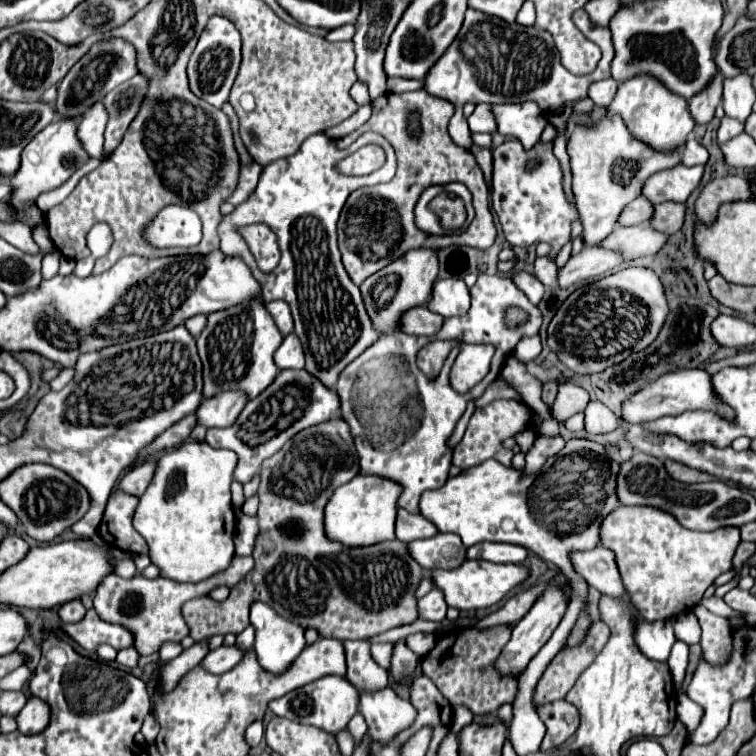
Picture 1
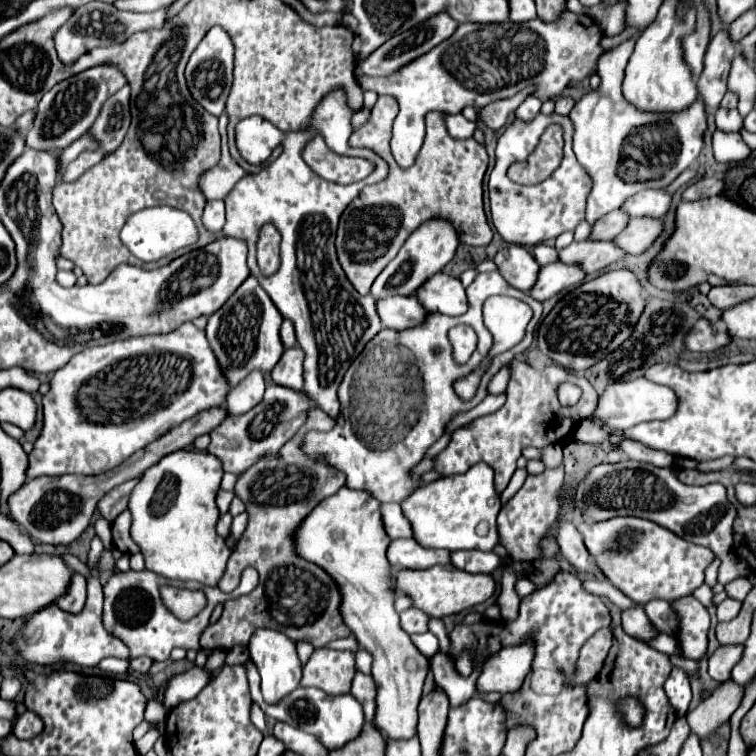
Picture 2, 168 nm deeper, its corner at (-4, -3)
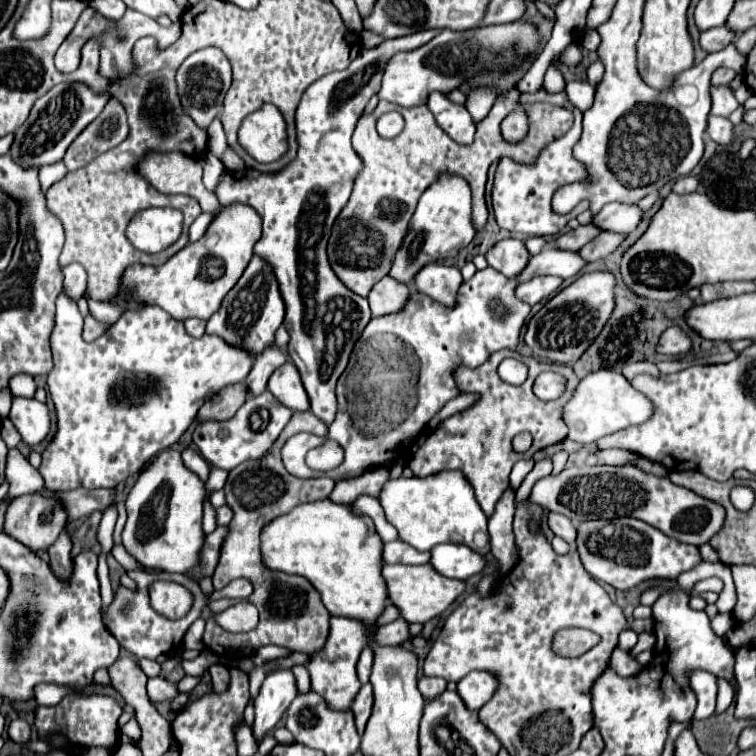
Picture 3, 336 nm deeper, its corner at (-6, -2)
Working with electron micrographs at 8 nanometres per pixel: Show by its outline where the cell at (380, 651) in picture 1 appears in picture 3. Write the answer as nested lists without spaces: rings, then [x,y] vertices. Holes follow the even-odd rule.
[[[365,646],[363,652],[361,652],[361,656],[359,656],[359,662],[357,662],[357,674],[359,674],[361,684],[369,682],[371,666],[373,666],[373,650],[369,646]]]

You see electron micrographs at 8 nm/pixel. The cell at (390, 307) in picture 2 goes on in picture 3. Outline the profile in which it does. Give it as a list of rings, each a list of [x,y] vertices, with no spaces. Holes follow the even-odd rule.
[[[385,276],[373,286],[373,290],[367,296],[371,314],[373,316],[385,316],[385,314],[393,314],[393,312],[401,310],[407,296],[409,296],[407,284],[401,284],[395,278]]]

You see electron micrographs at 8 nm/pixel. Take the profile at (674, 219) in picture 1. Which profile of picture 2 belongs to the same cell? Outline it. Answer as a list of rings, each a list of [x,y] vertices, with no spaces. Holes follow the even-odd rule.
[[[635,217],[629,221],[627,229],[615,237],[615,243],[629,253],[647,251],[655,239],[663,233],[663,221],[651,217]]]

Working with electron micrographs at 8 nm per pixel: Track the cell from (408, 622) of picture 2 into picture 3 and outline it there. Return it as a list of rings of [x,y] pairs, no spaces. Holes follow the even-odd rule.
[[[397,618],[395,622],[389,622],[385,626],[381,626],[377,630],[377,634],[373,636],[375,642],[381,646],[397,646],[405,640],[409,640],[409,628],[407,628],[407,622],[403,618]]]

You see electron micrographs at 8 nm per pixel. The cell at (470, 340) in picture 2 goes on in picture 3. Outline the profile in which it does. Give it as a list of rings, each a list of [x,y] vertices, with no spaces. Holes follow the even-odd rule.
[[[499,350],[499,352],[491,354],[489,360],[485,364],[481,364],[479,368],[470,369],[460,366],[459,370],[455,372],[455,381],[459,392],[461,394],[465,394],[465,392],[479,394],[479,400],[471,408],[441,420],[435,426],[435,430],[431,432],[431,436],[411,456],[407,466],[413,470],[415,476],[437,474],[439,470],[461,470],[463,476],[473,486],[473,492],[475,492],[475,498],[477,498],[481,510],[485,512],[487,518],[491,518],[497,500],[509,486],[509,472],[511,472],[513,464],[521,458],[533,458],[533,454],[537,450],[541,450],[549,444],[557,444],[567,436],[567,426],[561,418],[561,408],[571,398],[571,392],[559,400],[543,402],[531,390],[535,378],[545,370],[555,370],[561,376],[565,376],[567,390],[575,388],[579,382],[579,378],[573,374],[571,366],[557,364],[557,362],[539,362],[533,356],[529,356],[529,358],[519,356],[513,350]],[[507,356],[513,356],[529,366],[529,378],[525,380],[525,384],[513,386],[499,378],[497,366]],[[519,432],[529,432],[533,436],[533,446],[525,454],[517,454],[511,446],[513,436]]]

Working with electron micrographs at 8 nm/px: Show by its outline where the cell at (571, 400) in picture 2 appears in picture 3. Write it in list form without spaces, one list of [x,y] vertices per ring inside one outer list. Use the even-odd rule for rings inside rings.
[[[555,372],[539,374],[535,384],[533,384],[533,392],[541,400],[555,400],[563,394],[563,390],[565,390],[565,378],[555,374]]]

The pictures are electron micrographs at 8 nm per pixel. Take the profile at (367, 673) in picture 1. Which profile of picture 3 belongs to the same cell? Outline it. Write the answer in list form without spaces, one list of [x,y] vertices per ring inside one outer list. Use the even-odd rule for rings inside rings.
[[[365,684],[359,690],[359,694],[357,694],[357,698],[351,706],[351,712],[355,716],[355,726],[357,726],[359,734],[363,734],[363,730],[365,730],[365,724],[371,716],[371,708],[373,708],[373,688],[371,688],[371,684]]]

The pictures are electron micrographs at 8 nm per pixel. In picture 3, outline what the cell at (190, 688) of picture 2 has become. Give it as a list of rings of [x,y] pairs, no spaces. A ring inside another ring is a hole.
[[[149,678],[147,682],[147,696],[151,702],[173,700],[177,696],[177,684],[163,680],[163,678]]]

